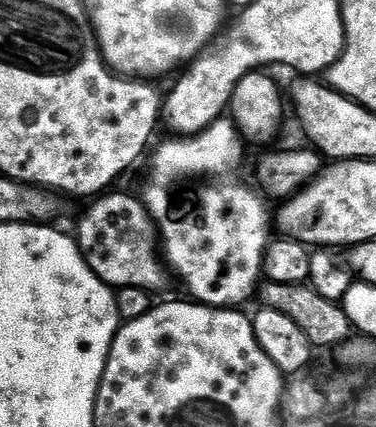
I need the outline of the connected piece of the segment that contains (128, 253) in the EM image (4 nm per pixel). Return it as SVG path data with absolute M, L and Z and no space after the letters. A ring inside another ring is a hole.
M110 193L92 200L91 210L80 219L79 233L77 232L79 250L91 270L106 285L128 285L155 291L155 288L166 279L167 273L169 274L168 266L161 256L156 222L140 198L138 201L127 193Z

